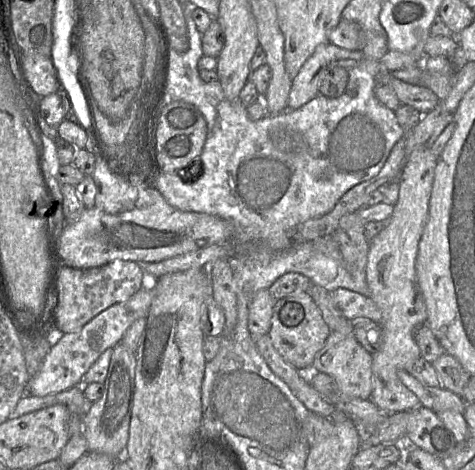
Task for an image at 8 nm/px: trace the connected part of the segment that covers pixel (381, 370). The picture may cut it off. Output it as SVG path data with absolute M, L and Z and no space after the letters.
M419 147L407 157L397 180L399 198L389 218L389 224L369 242L366 280L370 291L369 296L381 311L382 320L380 325L383 330L381 347L372 355L371 399L385 414L408 411L421 406L419 398L402 383L397 373L399 370L406 370L411 373L412 366L421 357L415 334L427 320L427 309L417 280L416 260L419 242L429 214L429 201L438 160L439 157L433 153L431 147Z

